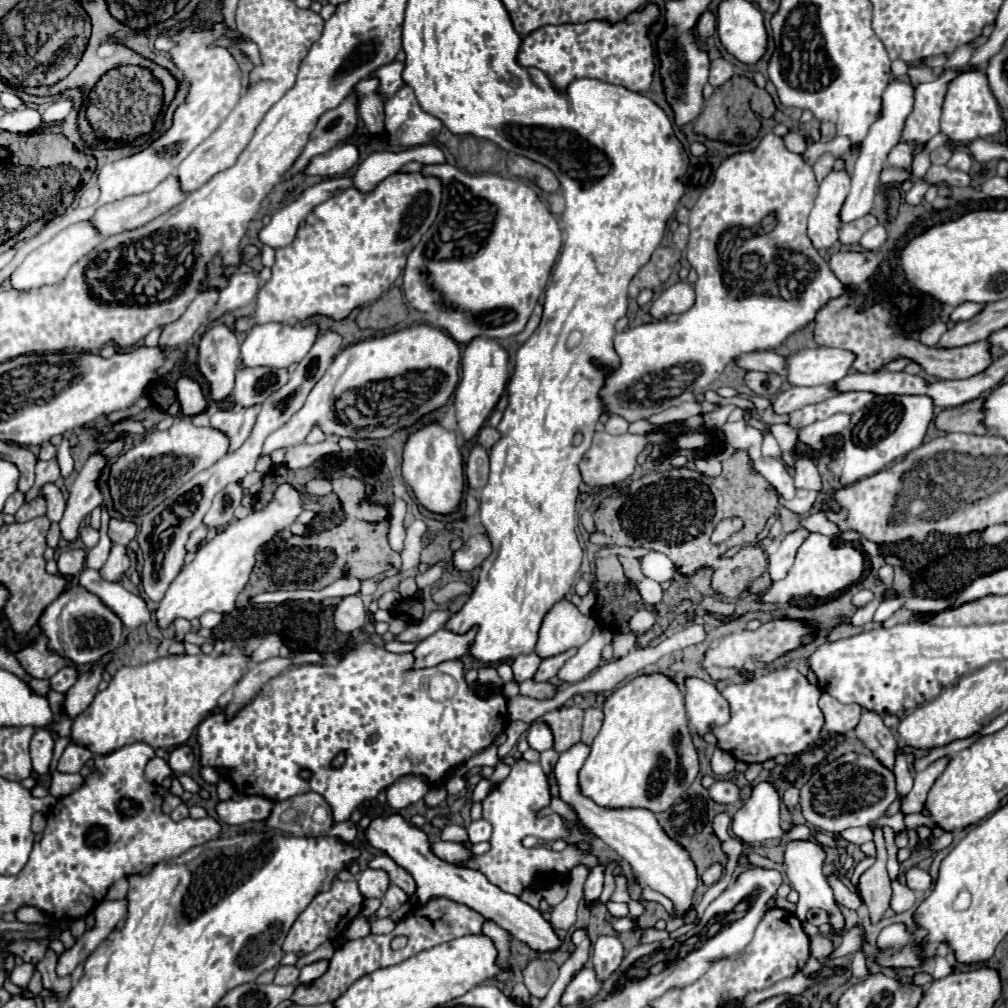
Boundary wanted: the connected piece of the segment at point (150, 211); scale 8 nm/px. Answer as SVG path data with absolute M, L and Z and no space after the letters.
M170 175L156 189L152 189L152 191L148 191L144 195L130 195L128 199L114 201L114 203L108 203L108 205L100 207L94 213L92 221L100 229L102 237L110 237L110 235L116 235L116 233L130 231L130 229L136 229L136 227L146 225L148 221L156 219L164 211L170 211L172 207L176 207L176 203L182 203L184 199L186 199L186 191L180 191L180 179L176 179L176 175Z

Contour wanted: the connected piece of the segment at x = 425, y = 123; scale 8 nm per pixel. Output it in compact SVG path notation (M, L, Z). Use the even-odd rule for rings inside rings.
M408 85L386 99L384 113L384 131L388 131L386 145L392 149L408 149L432 143L442 129L440 119L428 115L418 105L418 99Z

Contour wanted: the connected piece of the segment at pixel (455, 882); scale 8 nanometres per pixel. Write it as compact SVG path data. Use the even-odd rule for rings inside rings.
M400 815L374 819L366 829L366 839L370 841L372 847L390 855L400 867L404 867L414 877L416 891L410 897L410 903L414 907L422 907L432 897L444 897L478 911L484 919L494 921L496 925L506 929L510 935L526 943L536 953L552 953L560 949L562 939L556 935L552 925L542 917L538 909L530 907L520 897L510 895L500 887L496 887L494 883L490 883L482 871L460 867L454 863L444 863L440 857L432 855L432 843L428 841L428 835L422 829L408 825Z

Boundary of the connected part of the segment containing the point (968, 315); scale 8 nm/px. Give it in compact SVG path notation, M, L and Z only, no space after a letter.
M962 303L962 305L958 305L958 307L952 311L950 319L952 319L954 323L958 323L958 321L966 321L966 319L972 319L976 313L982 311L982 307L984 307L984 305L980 305L980 303Z

